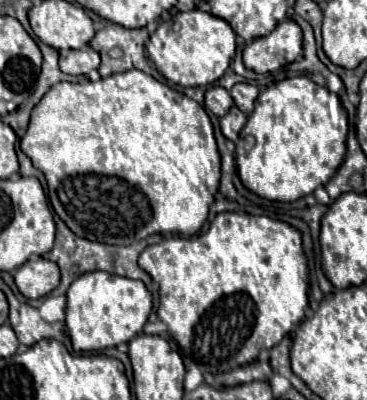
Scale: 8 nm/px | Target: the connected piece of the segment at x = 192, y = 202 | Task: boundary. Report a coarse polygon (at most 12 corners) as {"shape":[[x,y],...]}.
{"shape":[[136,69],[56,83],[20,149],[68,229],[196,235],[204,107]]}

